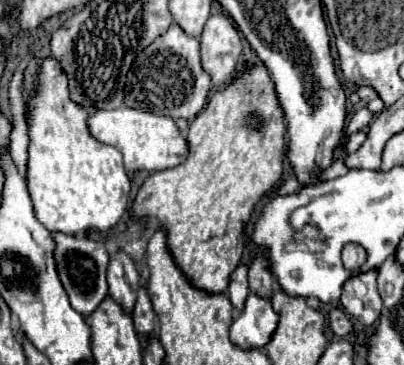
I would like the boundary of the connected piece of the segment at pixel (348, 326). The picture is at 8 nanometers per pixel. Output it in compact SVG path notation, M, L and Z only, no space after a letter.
M332 309L328 323L330 323L330 329L332 329L338 337L346 337L348 333L354 331L352 321L346 317L346 313L344 313L342 309Z

